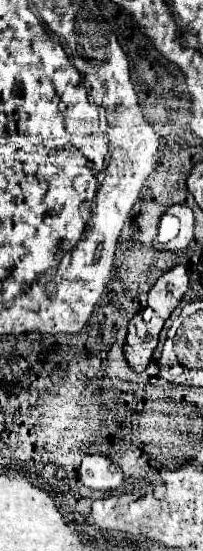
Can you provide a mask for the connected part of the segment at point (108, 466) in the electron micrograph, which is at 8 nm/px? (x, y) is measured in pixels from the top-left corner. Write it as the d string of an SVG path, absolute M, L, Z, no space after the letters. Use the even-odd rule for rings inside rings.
M86 455L78 473L84 485L98 491L114 491L124 483L120 465L116 465L104 455Z

